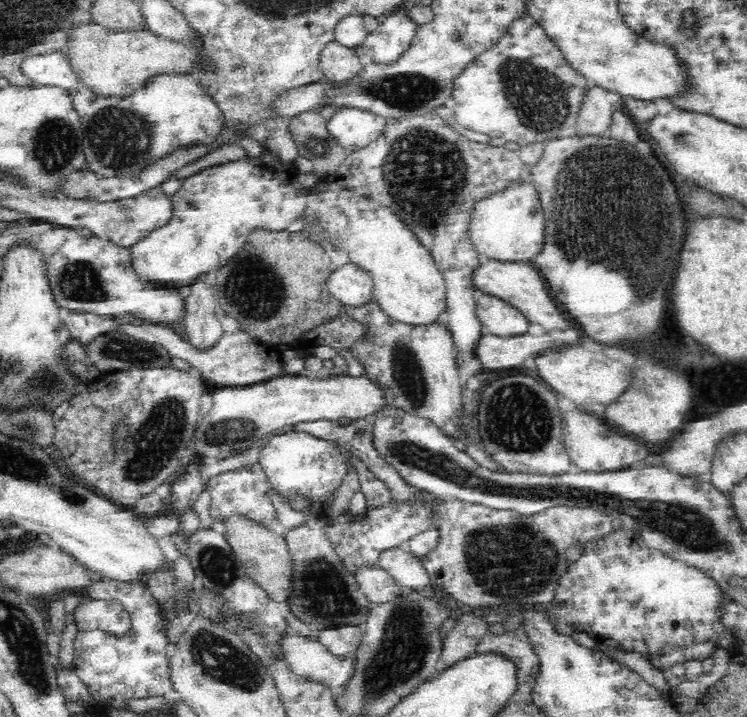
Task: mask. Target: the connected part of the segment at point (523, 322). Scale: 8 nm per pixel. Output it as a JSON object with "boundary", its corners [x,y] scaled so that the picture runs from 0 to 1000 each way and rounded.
{"boundary":[[[647,404],[637,406],[636,414],[637,438],[653,464],[664,469],[688,469],[705,463],[711,449],[688,424]]]}

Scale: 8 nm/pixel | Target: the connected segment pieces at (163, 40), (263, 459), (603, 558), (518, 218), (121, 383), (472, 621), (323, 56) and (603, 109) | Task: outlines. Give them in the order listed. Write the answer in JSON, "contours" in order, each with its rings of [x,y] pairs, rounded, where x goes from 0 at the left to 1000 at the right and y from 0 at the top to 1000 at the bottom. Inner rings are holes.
{"contours":[[[[123,28],[99,33],[84,68],[104,112],[114,114],[129,131],[174,134],[212,105],[260,105],[268,99],[293,99],[288,79],[273,68],[266,53],[230,56],[198,39],[159,45]]],[[[412,596],[364,607],[349,622],[345,649],[355,658],[363,683],[368,682],[378,693],[402,686],[415,688],[418,696],[428,697],[442,682],[455,678],[467,654],[459,633],[439,615],[418,608]]],[[[830,735],[826,739],[815,742],[811,748],[787,753],[782,756],[780,767],[776,778],[767,784],[760,784],[755,789],[755,798],[746,805],[746,817],[740,827],[739,837],[735,841],[735,852],[747,868],[760,869],[767,873],[768,879],[783,881],[809,897],[817,897],[818,901],[837,909],[874,909],[876,905],[884,904],[890,894],[902,894],[905,902],[922,901],[929,895],[942,895],[946,902],[954,897],[960,900],[969,872],[964,869],[959,859],[959,845],[964,840],[965,823],[954,813],[954,809],[948,806],[938,795],[932,791],[921,789],[914,781],[905,781],[904,777],[897,777],[892,771],[878,764],[870,764],[855,748],[847,743],[847,739]]],[[[711,245],[708,251],[697,251],[695,248],[683,251],[675,262],[660,264],[659,268],[653,268],[652,273],[639,279],[635,290],[632,290],[627,329],[629,336],[632,336],[633,346],[647,363],[711,365],[715,363],[715,354],[726,350],[728,344],[731,317],[732,301],[727,291],[722,264]]],[[[171,513],[154,519],[142,519],[118,538],[99,558],[82,582],[75,586],[75,603],[71,619],[83,630],[91,654],[112,669],[112,676],[129,683],[145,697],[175,707],[183,697],[205,686],[214,675],[222,672],[241,650],[242,632],[249,616],[257,615],[257,605],[268,580],[268,555],[278,547],[278,533],[262,519],[240,516],[238,513]],[[170,575],[175,582],[175,608],[170,616],[171,630],[157,640],[146,626],[146,587],[150,580],[162,580]]],[[[622,855],[614,869],[596,887],[590,909],[592,923],[604,930],[621,916],[637,911],[643,894],[653,880],[653,870],[643,859]]],[[[444,56],[428,70],[427,91],[439,112],[463,112],[482,95],[486,81],[474,74],[474,67],[456,64]]],[[[790,121],[790,126],[787,126],[786,132],[782,135],[782,145],[779,145],[768,176],[768,191],[771,194],[802,194],[817,185],[825,151],[817,145],[811,131],[813,126],[810,123]]]]}

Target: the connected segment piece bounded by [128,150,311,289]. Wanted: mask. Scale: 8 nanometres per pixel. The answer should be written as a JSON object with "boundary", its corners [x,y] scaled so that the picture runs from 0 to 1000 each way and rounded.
{"boundary":[[[356,209],[349,216],[344,219],[332,219],[321,222],[320,225],[309,225],[307,227],[300,227],[296,230],[289,230],[280,233],[262,241],[261,244],[253,245],[250,250],[245,250],[245,258],[238,268],[234,268],[230,273],[230,282],[233,286],[232,300],[228,310],[218,315],[217,318],[209,319],[207,322],[199,324],[198,329],[187,333],[183,340],[179,340],[173,346],[171,365],[173,371],[187,392],[201,395],[203,400],[217,403],[217,402],[241,402],[249,400],[252,396],[257,396],[257,385],[262,385],[262,379],[276,379],[276,377],[284,377],[284,374],[292,374],[297,368],[303,368],[307,360],[316,356],[328,340],[329,329],[337,318],[356,318],[364,321],[384,321],[386,314],[394,307],[396,307],[411,286],[412,268],[416,266],[414,262],[408,262],[398,250],[399,240],[391,234],[380,236],[380,232],[373,226],[371,219],[361,211]]]}

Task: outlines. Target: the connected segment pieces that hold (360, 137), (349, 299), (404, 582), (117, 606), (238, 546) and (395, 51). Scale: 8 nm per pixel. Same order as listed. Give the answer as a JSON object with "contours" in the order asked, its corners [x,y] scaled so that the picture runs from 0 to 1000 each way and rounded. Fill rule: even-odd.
{"contours":[[[[458,151],[450,153],[444,165],[438,167],[440,185],[455,197],[455,201],[465,204],[469,209],[475,211],[493,198],[503,195],[509,190],[509,181],[514,179],[515,163],[503,160],[483,152]]],[[[463,365],[439,385],[438,402],[458,427],[487,424],[498,413],[499,393],[489,377]]],[[[544,759],[514,764],[502,787],[521,798],[537,820],[565,823],[580,817],[566,782]]],[[[108,834],[99,856],[104,879],[134,877],[163,887],[174,876],[174,858],[161,838]]],[[[321,715],[307,717],[299,728],[304,741],[299,748],[315,778],[325,788],[335,806],[343,809],[343,813],[356,823],[367,838],[380,844],[386,838],[390,817],[388,771],[382,749],[372,748],[361,739],[360,734],[351,732],[348,727],[340,727]]],[[[537,7],[533,14],[525,15],[525,20],[519,20],[514,28],[507,29],[505,42],[494,47],[487,61],[483,63],[482,68],[487,73],[487,81],[502,84],[503,86],[519,88],[527,85],[537,74],[539,74],[552,56],[557,52],[561,42],[561,33],[554,31],[552,22],[549,22],[549,14],[546,15],[545,8]]]]}

